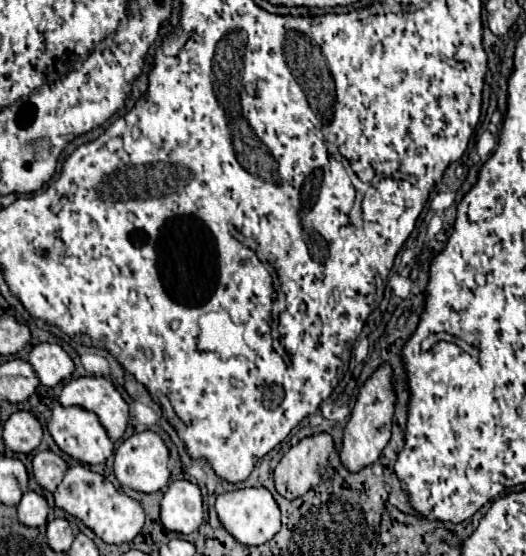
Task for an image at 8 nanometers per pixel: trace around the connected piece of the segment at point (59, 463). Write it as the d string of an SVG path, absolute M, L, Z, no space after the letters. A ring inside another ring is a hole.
M40 451L32 459L34 479L48 491L56 491L58 483L64 479L66 469L68 469L66 461L54 451Z

